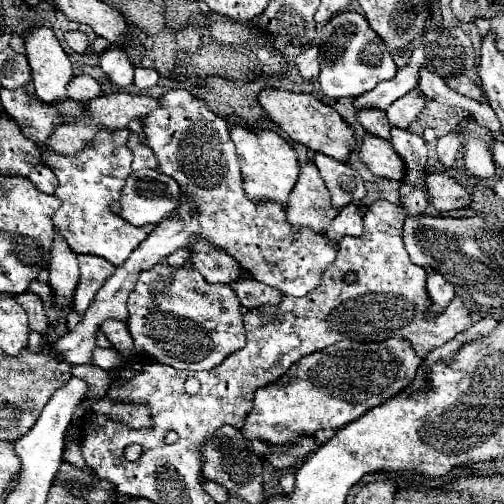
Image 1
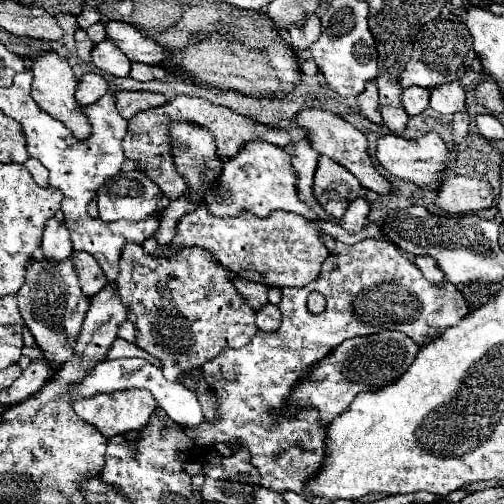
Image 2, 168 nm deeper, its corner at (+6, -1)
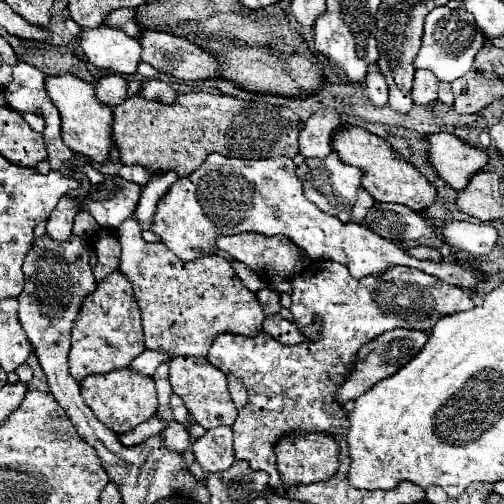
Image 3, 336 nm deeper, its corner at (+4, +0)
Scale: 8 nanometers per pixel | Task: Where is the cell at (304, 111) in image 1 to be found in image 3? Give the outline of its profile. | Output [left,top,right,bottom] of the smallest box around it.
[333,126,437,214]

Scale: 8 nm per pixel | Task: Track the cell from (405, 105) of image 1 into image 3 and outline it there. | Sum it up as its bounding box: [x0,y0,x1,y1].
[413,70,439,104]

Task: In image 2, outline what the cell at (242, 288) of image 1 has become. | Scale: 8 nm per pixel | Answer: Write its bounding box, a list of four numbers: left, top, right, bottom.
[255,303,281,331]

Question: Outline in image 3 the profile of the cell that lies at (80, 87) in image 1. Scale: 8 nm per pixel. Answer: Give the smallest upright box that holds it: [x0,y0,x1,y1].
[95,74,127,106]

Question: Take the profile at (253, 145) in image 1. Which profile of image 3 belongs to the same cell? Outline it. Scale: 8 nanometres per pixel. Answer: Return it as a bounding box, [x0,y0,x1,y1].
[149,152,479,292]

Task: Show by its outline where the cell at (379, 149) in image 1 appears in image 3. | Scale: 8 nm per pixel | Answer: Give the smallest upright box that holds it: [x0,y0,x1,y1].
[427,132,489,190]

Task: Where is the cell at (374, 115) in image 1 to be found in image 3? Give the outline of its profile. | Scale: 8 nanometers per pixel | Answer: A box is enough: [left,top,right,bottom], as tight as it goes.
[365,64,387,106]

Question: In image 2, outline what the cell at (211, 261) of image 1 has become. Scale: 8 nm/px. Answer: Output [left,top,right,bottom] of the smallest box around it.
[233,277,269,309]

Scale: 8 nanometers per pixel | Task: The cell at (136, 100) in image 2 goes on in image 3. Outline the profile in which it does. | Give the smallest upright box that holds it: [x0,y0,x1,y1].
[139,80,177,104]

